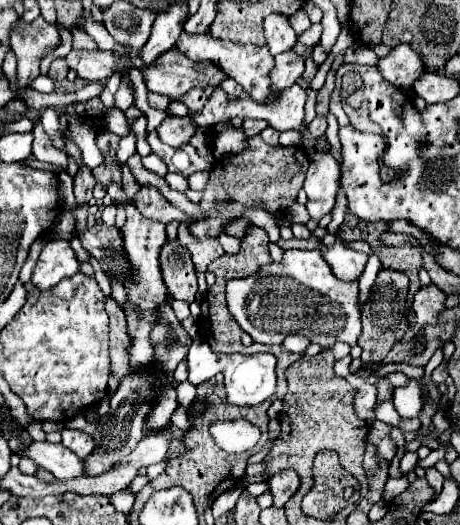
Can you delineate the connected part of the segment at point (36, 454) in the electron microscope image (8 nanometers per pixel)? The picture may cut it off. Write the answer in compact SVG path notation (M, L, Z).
M32 442L28 450L20 452L22 458L32 458L38 466L46 468L58 480L72 480L84 476L84 462L62 444Z

